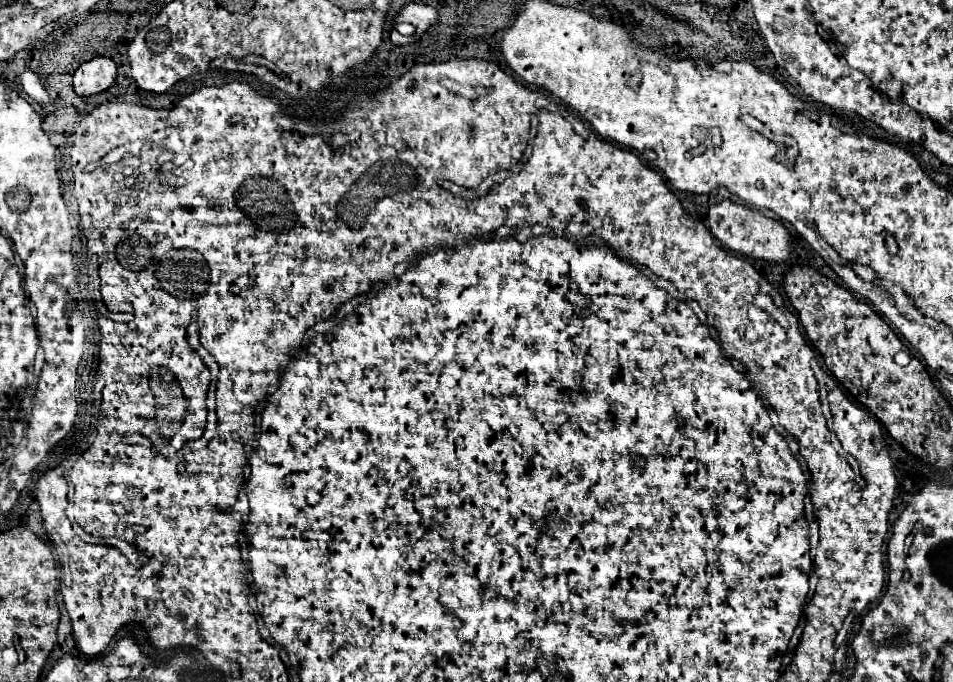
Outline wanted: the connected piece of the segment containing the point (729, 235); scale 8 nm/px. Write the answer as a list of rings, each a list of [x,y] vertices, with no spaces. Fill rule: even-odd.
[[[723,199],[721,203],[709,207],[707,223],[713,237],[719,239],[725,247],[729,247],[735,253],[741,253],[753,259],[765,259],[771,263],[789,263],[793,259],[793,237],[787,231],[787,227],[781,221],[769,219],[755,209]]]

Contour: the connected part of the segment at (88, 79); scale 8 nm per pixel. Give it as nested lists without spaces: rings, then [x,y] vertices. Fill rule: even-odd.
[[[93,57],[77,67],[73,73],[73,89],[77,95],[95,95],[109,89],[115,81],[117,65],[109,57]]]

